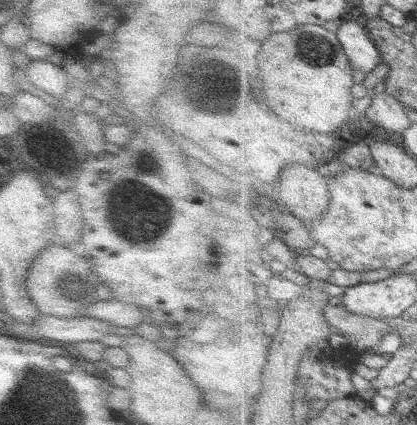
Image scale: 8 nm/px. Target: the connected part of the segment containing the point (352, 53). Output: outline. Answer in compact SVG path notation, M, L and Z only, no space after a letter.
M349 16L339 22L338 37L357 72L371 74L382 64L382 54L367 28Z

